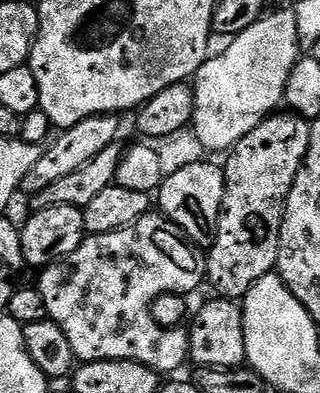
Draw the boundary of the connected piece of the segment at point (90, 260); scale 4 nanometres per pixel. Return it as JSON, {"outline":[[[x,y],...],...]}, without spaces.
{"outline":[[[163,213],[143,215],[134,225],[110,233],[88,235],[64,259],[51,263],[39,272],[38,286],[46,300],[48,318],[53,319],[70,340],[80,363],[125,359],[138,361],[161,373],[176,373],[180,366],[189,362],[188,331],[165,329],[152,317],[152,303],[158,296],[171,291],[189,293],[206,283],[206,255],[178,225],[174,225]]]}

